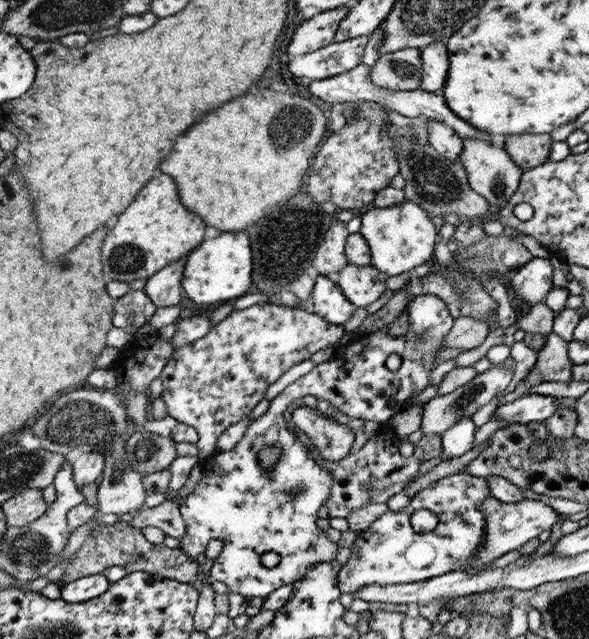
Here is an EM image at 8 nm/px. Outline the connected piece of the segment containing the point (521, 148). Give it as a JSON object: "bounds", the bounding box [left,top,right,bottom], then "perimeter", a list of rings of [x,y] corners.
{"bounds":[504,133,552,171],"perimeter":[[[549,133],[507,135],[504,149],[519,168],[525,171],[548,162],[551,143],[552,139]]]}

